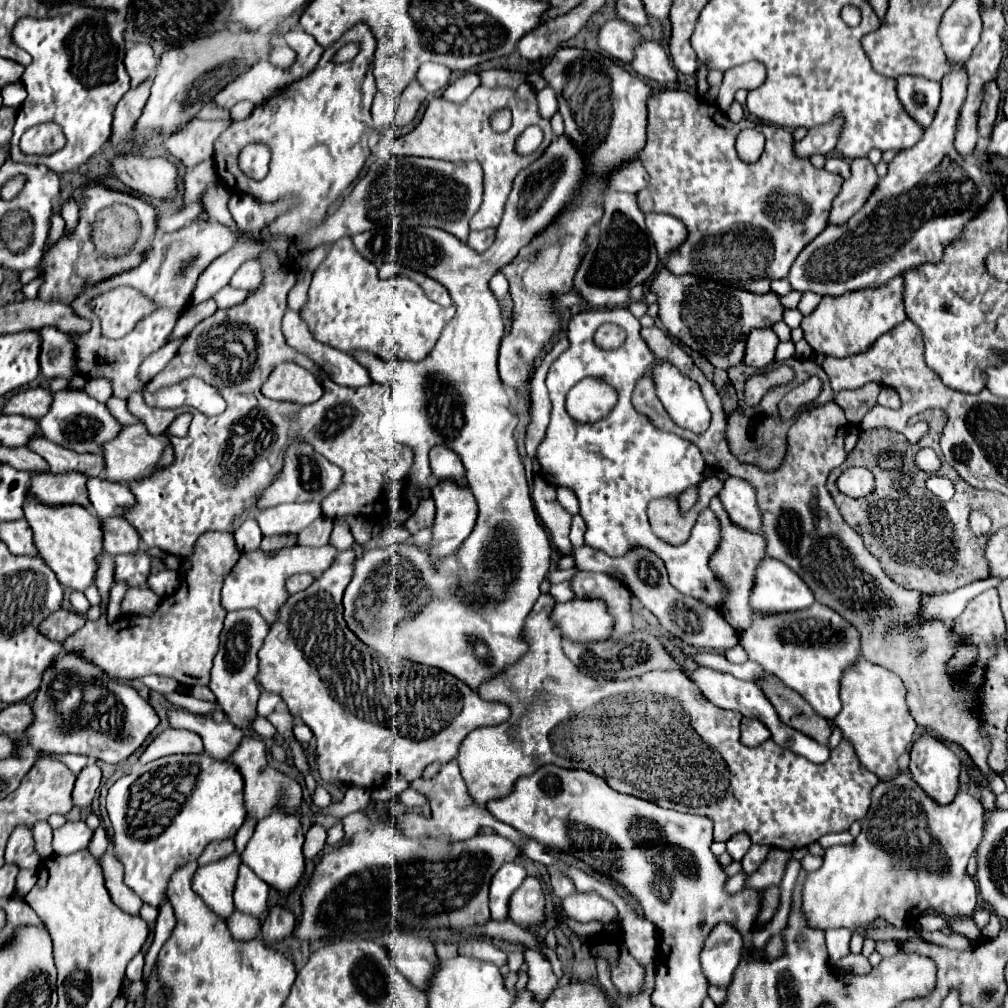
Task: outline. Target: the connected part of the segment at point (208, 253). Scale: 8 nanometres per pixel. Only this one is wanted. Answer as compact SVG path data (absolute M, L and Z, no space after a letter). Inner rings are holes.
M194 220L192 224L164 234L160 238L154 240L152 248L148 250L144 262L134 268L132 272L124 272L120 276L114 276L112 280L104 280L104 284L98 284L96 288L88 288L84 290L70 306L78 312L78 316L86 318L92 322L92 328L88 334L84 336L76 336L76 344L78 344L78 360L80 360L80 374L84 374L86 378L110 378L112 386L114 386L114 396L116 398L128 398L130 392L134 390L142 390L144 382L140 382L136 378L138 366L142 364L142 360L156 352L158 348L162 348L166 344L168 334L172 332L180 312L186 308L188 304L188 296L192 294L192 288L196 284L196 278L200 276L200 272L204 272L204 268L218 256L226 254L234 244L236 244L236 236L240 236L238 232L232 232L226 224L218 222L218 220ZM120 286L132 286L136 290L140 290L142 294L146 294L148 298L152 298L158 304L158 310L144 318L132 334L120 338L120 340L110 340L106 336L100 334L98 328L98 318L94 316L94 312L90 310L88 302L94 300L96 296L120 288Z

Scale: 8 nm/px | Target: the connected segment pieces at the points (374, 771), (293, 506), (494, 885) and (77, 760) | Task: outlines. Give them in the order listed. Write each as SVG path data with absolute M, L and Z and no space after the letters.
M349 549L346 552L338 552L336 560L332 562L332 566L324 572L324 576L318 576L314 580L312 586L308 586L306 590L302 592L296 592L292 596L288 596L288 600L280 606L278 610L278 620L274 624L270 624L270 630L268 630L268 636L264 638L264 644L262 648L258 650L258 674L256 674L256 682L262 686L262 690L268 690L268 692L274 692L278 696L282 696L282 700L286 702L290 714L294 718L300 718L310 730L312 734L316 736L316 742L318 742L318 756L320 756L320 776L324 782L328 780L340 780L344 782L346 786L360 786L360 788L378 788L382 786L382 782L386 778L390 778L392 774L400 774L404 776L408 782L416 780L422 770L430 764L430 762L448 762L448 760L454 760L456 754L458 754L458 746L460 742L474 730L474 728L480 728L480 726L496 726L500 722L506 722L510 718L510 708L502 702L486 702L482 700L468 684L464 684L462 680L458 680L456 676L450 676L448 672L442 672L438 668L432 668L432 666L424 666L424 664L416 664L416 662L410 662L410 660L394 660L392 664L388 660L382 660L372 648L368 648L364 642L360 642L356 638L354 632L348 630L344 618L342 618L342 594L346 590L346 584L352 580L352 574L354 574L354 550Z
M290 502L270 508L268 512L258 512L256 520L264 536L272 534L298 534L310 526L322 514L316 502Z
M504 864L490 882L490 912L492 920L504 920L508 916L508 900L512 892L526 878L526 870L520 864Z
M68 754L68 756L50 756L50 758L56 758L60 762L64 762L74 774L78 774L86 764L88 764L88 758L86 756L78 756L78 754Z

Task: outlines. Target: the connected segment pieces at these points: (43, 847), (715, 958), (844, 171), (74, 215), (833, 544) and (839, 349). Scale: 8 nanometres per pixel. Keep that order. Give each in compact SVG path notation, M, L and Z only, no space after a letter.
M40 822L34 826L34 842L36 842L36 852L40 856L40 860L52 858L54 856L54 848L52 848L52 828L48 822Z
M720 922L712 928L700 954L702 972L708 984L718 988L726 988L730 984L732 972L740 962L742 944L744 940L734 926Z
M828 156L826 158L826 166L828 172L834 172L834 174L840 174L844 180L850 178L850 160L846 158L838 158L838 156Z
M68 198L68 200L64 202L64 206L62 206L62 216L64 216L64 220L66 220L66 232L72 230L72 228L76 226L76 222L78 222L78 206L76 206L74 198Z
M656 326L642 328L640 336L658 358L672 362L682 374L700 384L706 404L712 412L710 428L704 434L690 434L682 428L674 428L674 432L682 438L690 438L700 448L706 466L738 476L756 488L758 508L762 514L760 532L766 538L766 554L788 564L814 592L816 602L832 608L834 612L840 612L840 616L860 632L862 656L870 662L890 668L902 678L908 690L906 702L914 720L936 736L956 742L964 750L968 750L974 766L986 776L990 772L990 766L986 762L988 740L982 738L978 732L978 716L974 720L968 720L968 712L964 712L964 702L952 698L954 686L964 688L966 682L962 684L956 682L956 678L950 678L948 662L956 652L954 642L962 640L976 646L976 664L980 664L984 672L984 666L992 658L992 636L1004 638L1006 630L996 588L990 588L980 596L972 598L964 612L954 618L950 626L944 620L924 620L920 612L930 596L924 596L918 590L904 588L900 584L896 586L896 582L888 574L884 574L880 562L876 562L876 558L864 548L860 536L846 524L830 492L826 490L828 474L846 460L844 434L848 430L848 422L842 408L830 401L802 410L788 430L788 452L782 468L774 472L762 472L752 464L738 462L730 454L724 440L726 412L722 408L722 400L716 394L714 386L692 362L692 358L678 344L674 344L664 330Z
M894 276L880 288L846 292L844 296L824 296L820 306L810 316L804 316L800 324L804 330L804 340L814 348L814 352L824 356L846 358L864 352L876 342L876 338L908 318L902 304L902 290L902 276Z

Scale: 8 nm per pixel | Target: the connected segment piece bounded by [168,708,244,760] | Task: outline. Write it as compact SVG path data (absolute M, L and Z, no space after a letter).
M172 708L168 712L168 720L172 728L186 728L190 732L196 732L204 742L204 752L214 760L230 760L244 738L244 732L240 732L228 720L216 724L210 716L190 714L186 710Z

